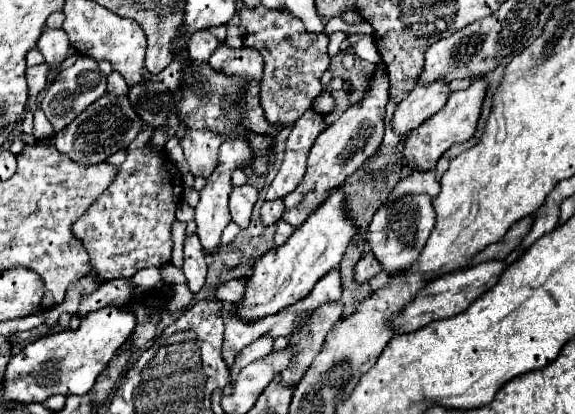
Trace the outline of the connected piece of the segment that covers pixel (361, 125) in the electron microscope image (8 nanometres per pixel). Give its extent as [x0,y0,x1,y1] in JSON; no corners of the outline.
[283,63,389,225]

